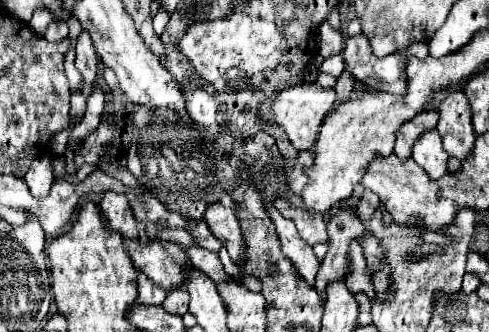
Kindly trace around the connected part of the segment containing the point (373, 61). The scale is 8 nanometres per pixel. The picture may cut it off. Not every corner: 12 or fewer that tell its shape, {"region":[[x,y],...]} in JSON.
{"region":[[364,34],[346,40],[342,56],[358,82],[404,94],[408,56],[426,58],[424,42],[374,58]]}

